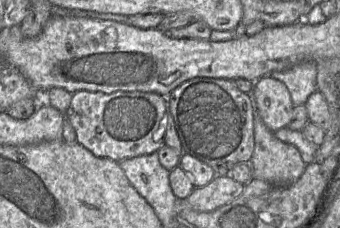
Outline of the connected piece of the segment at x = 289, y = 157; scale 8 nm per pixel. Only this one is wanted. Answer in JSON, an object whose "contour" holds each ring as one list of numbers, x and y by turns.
{"contour":[[254,107,254,151,250,164,253,178,278,186,288,187,302,175,306,164,299,150,282,142,257,115]]}

